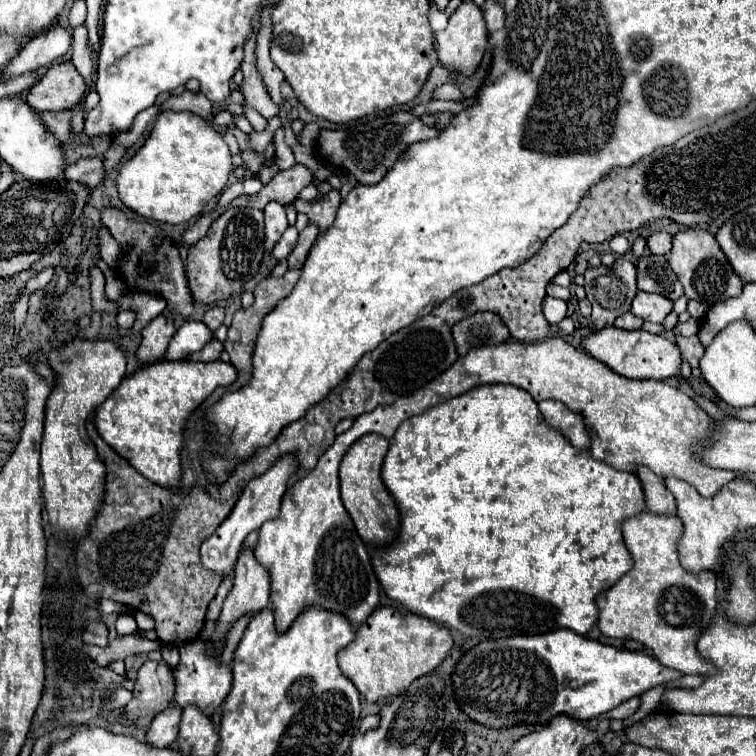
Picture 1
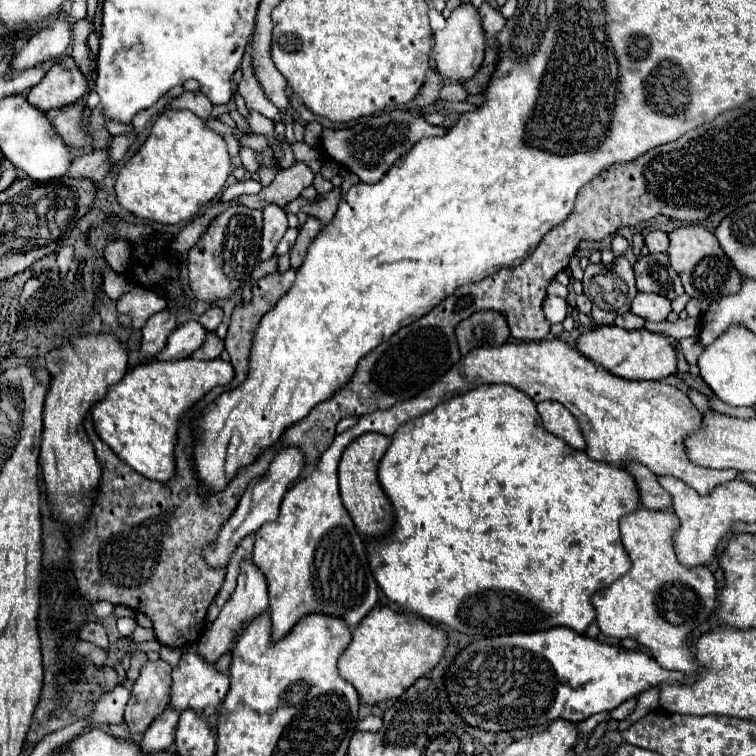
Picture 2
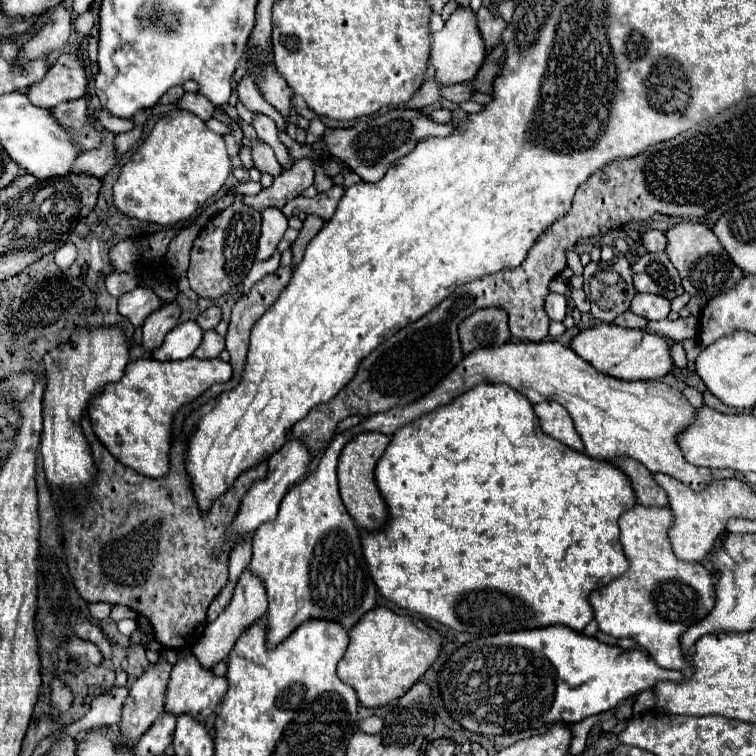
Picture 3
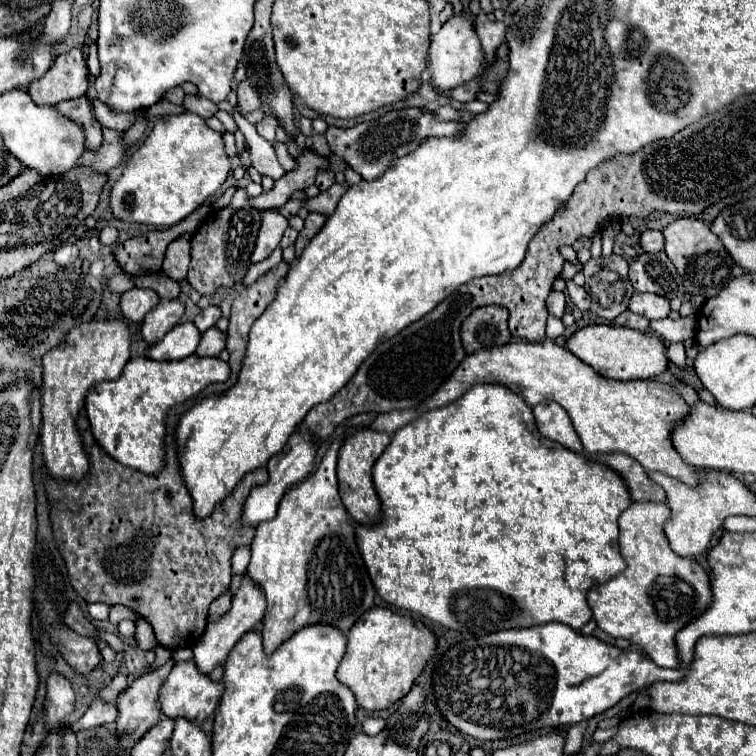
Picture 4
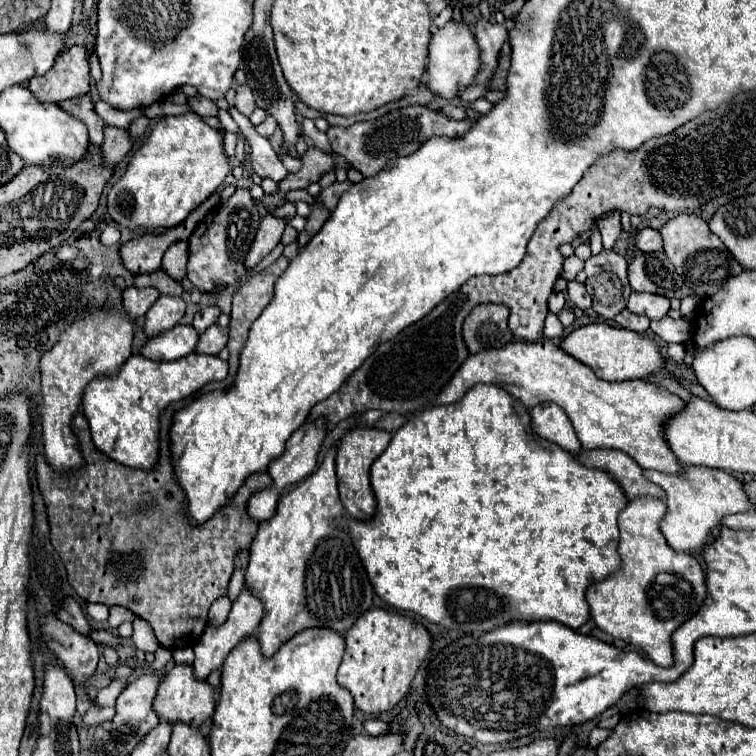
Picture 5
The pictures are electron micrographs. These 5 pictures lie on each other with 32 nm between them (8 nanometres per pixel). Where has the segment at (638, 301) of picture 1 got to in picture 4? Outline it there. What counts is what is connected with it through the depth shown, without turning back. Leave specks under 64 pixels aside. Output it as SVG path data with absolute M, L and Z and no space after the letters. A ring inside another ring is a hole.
M636 292L630 300L630 310L634 314L646 316L648 320L662 320L668 316L670 312L670 302L664 296L656 296L656 294L640 294Z

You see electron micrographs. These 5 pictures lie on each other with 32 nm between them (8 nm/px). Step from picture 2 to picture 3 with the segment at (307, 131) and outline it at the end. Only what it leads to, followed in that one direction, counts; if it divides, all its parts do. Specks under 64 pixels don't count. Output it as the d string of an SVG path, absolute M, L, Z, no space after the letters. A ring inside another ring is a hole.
M312 120L306 130L306 144L314 144L324 134L324 130L326 130L326 126L320 120Z

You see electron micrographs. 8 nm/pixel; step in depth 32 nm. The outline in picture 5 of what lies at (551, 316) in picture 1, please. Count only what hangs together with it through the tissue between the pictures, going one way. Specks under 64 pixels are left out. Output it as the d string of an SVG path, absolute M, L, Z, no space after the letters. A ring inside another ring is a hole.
M552 292L552 294L550 294L550 298L548 298L548 310L550 310L552 314L560 314L562 308L564 308L564 304L566 304L564 294L560 294L560 292Z

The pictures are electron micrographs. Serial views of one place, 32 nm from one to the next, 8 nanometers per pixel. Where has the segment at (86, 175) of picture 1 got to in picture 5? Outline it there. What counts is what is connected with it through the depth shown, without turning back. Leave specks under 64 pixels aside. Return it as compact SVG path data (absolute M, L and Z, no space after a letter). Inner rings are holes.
M106 126L104 128L104 142L100 146L100 156L102 156L100 164L104 168L118 166L124 160L124 156L130 152L130 148L132 148L132 140L128 136L128 130Z

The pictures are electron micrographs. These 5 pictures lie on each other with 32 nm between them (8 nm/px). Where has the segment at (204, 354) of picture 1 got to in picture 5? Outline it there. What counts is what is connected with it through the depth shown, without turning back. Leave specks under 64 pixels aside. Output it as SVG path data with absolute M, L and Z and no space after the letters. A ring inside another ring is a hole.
M218 324L210 326L198 340L198 346L196 346L196 352L198 354L208 354L208 356L216 356L224 346L226 346L226 340L228 340L228 332L222 330Z

